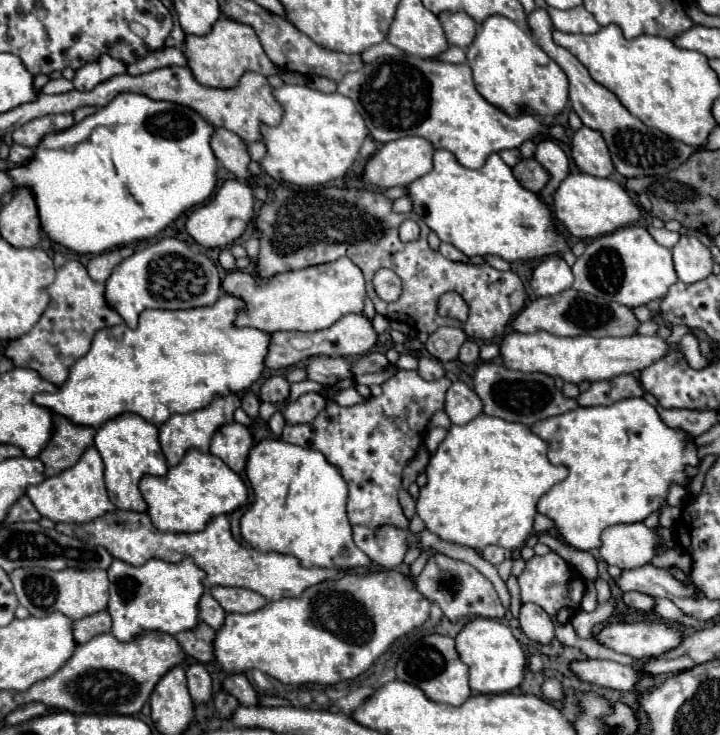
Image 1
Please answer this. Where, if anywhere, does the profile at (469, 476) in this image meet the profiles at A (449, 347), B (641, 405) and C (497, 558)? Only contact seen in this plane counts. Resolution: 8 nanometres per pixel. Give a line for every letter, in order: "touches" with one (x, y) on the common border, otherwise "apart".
A: apart
B: touches (557, 482)
C: touches (500, 546)

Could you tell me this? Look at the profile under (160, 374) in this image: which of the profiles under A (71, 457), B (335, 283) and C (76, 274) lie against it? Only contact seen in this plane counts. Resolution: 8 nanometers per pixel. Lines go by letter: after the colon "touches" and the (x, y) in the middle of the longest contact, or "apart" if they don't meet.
A: touches (74, 423)
B: touches (236, 313)
C: touches (88, 351)

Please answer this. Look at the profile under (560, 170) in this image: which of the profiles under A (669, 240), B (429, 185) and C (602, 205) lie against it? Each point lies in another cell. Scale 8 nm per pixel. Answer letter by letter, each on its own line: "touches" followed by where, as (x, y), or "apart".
A: apart
B: touches (541, 197)
C: touches (559, 185)

